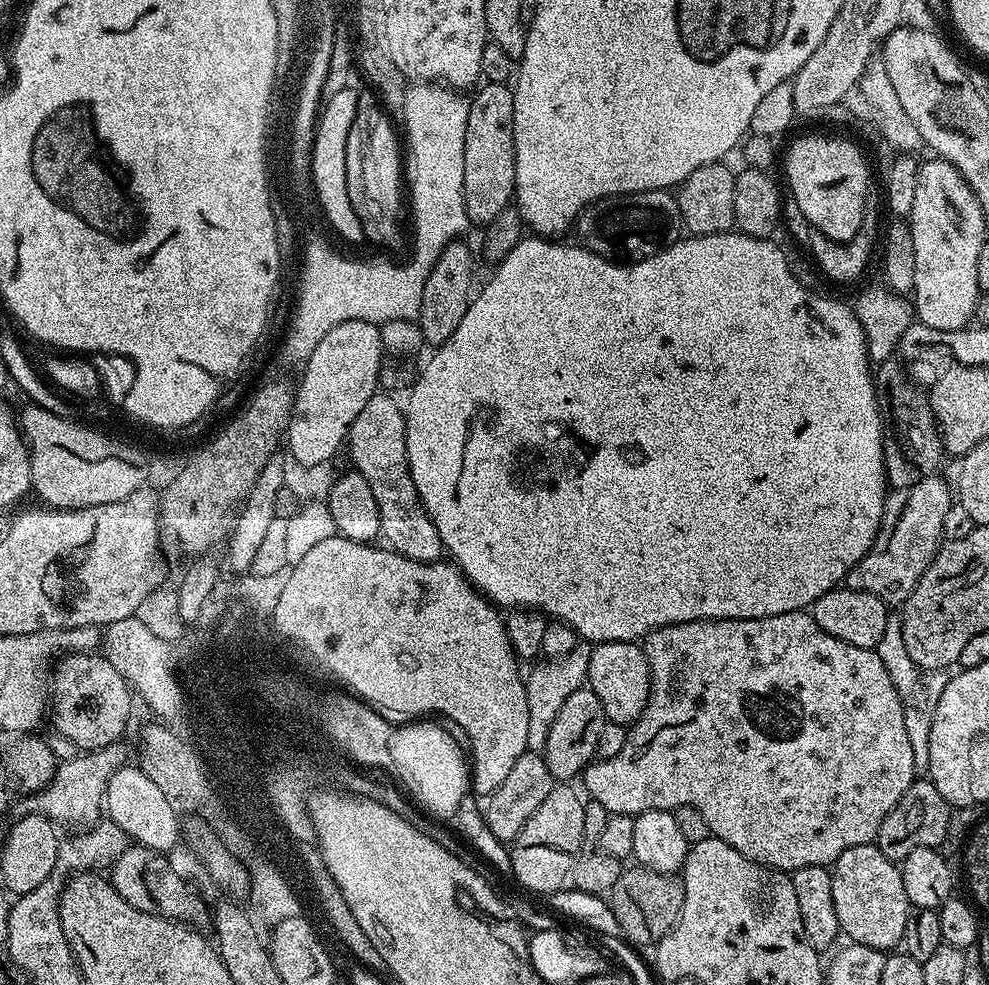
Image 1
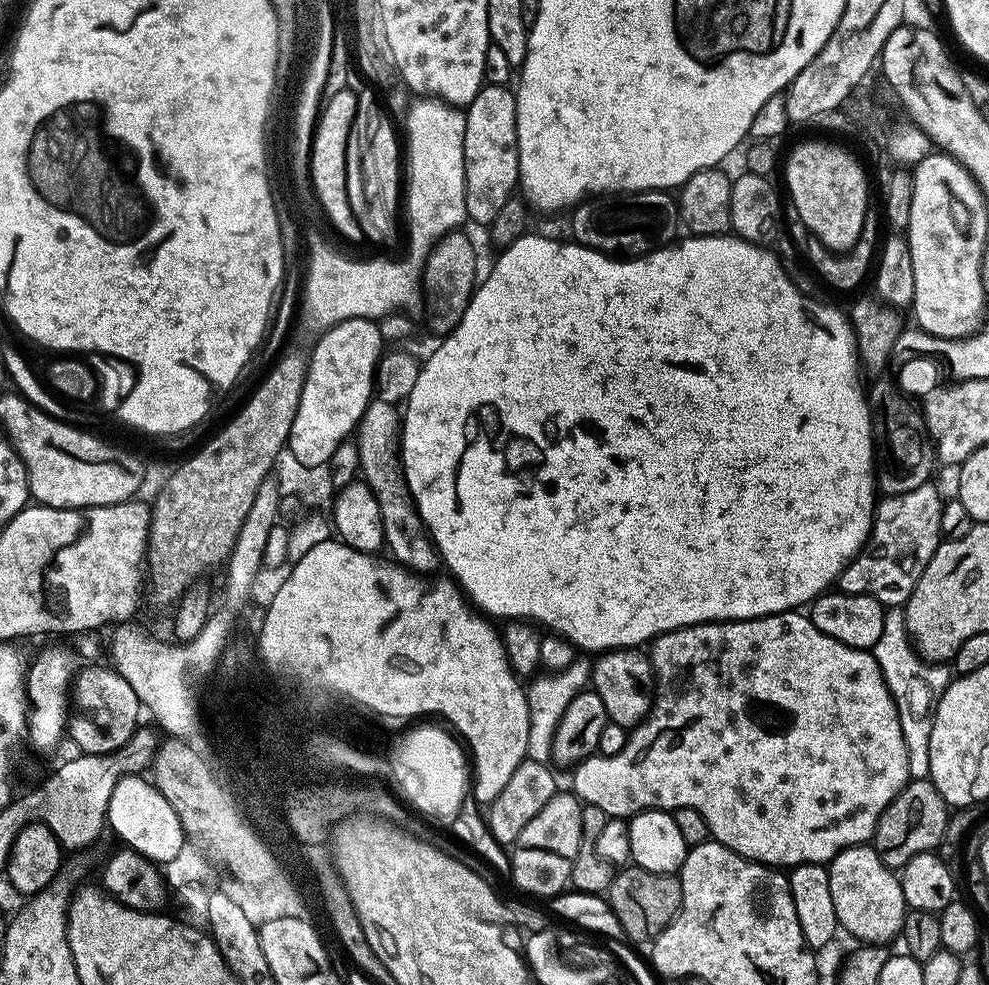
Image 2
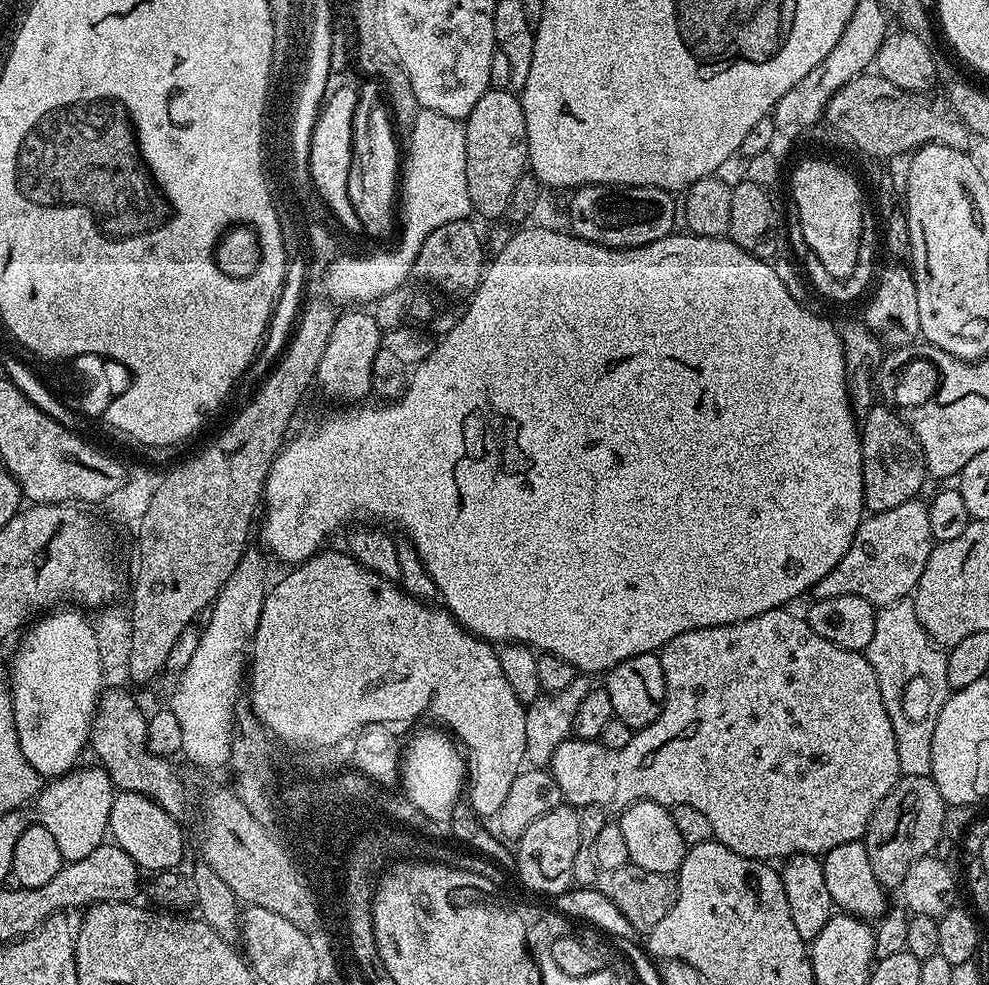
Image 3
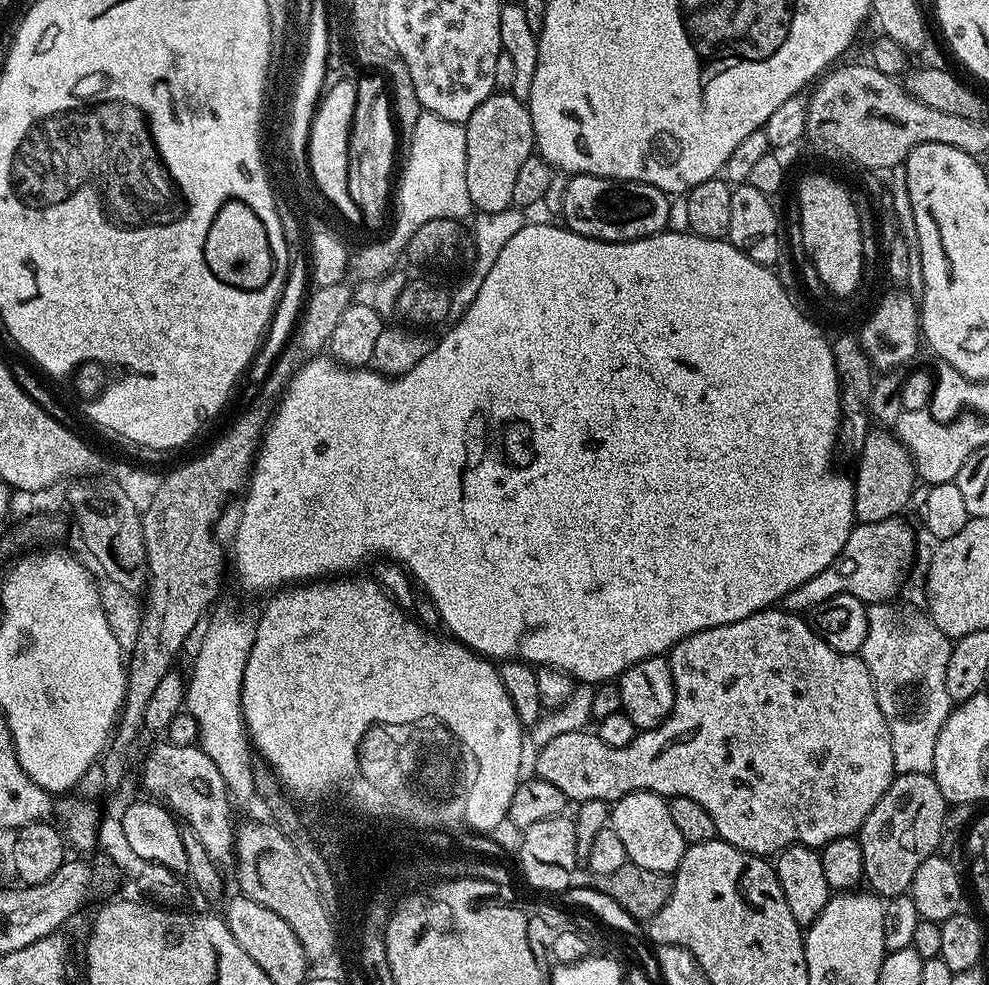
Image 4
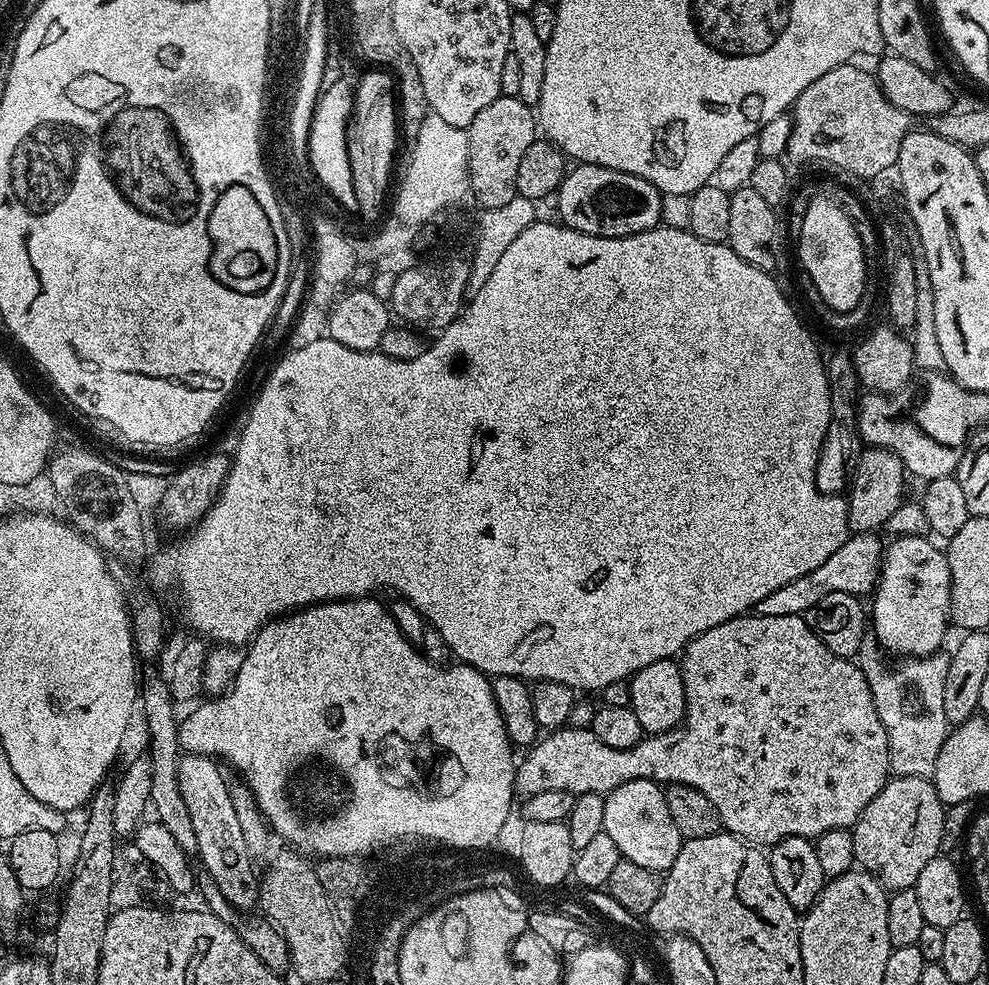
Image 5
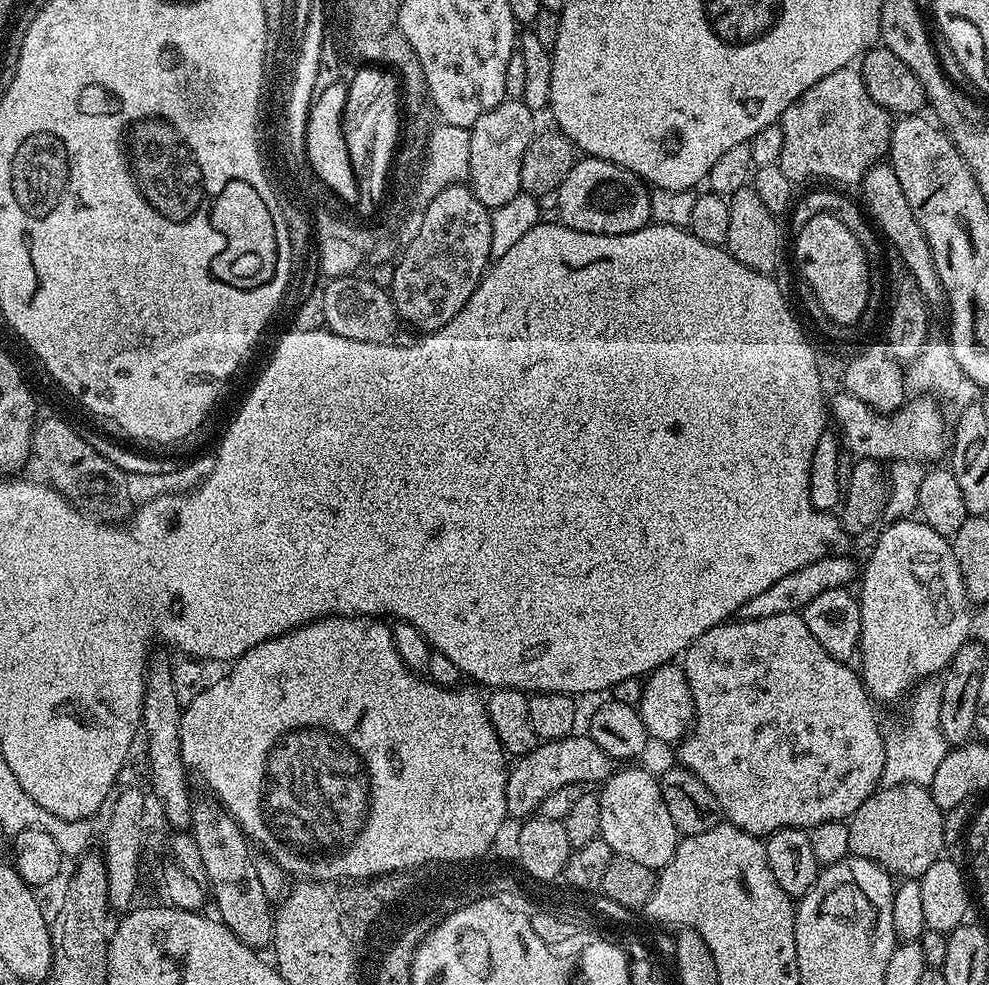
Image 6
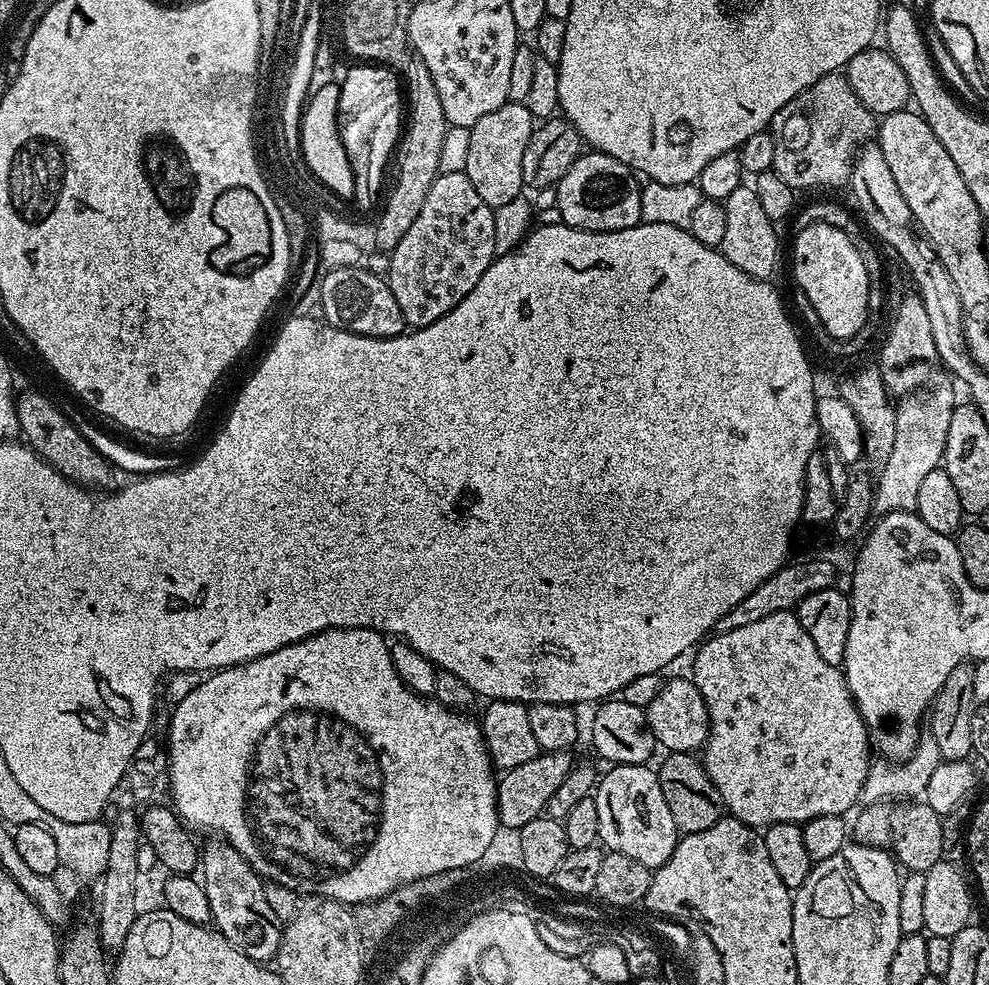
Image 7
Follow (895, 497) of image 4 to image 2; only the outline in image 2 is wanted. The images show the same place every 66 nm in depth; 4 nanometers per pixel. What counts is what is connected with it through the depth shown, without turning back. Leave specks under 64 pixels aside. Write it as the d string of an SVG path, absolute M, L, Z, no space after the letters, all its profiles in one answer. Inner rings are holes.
M877 379L877 384L867 393L872 409L874 448L879 459L881 456L888 467L888 472L876 472L876 487L884 496L897 496L910 490L918 490L918 486L929 483L933 479L932 467L937 467L938 461L921 409L917 405L915 408L912 405L915 403L891 379L884 379Z

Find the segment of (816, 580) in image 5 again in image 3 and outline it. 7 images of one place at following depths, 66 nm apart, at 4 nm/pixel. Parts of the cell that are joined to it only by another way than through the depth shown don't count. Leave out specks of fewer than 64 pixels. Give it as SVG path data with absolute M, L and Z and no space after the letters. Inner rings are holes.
M923 499L902 502L902 506L894 506L885 512L873 512L860 521L850 550L842 554L842 562L816 583L815 599L861 596L873 606L881 606L911 597L933 547L930 514Z

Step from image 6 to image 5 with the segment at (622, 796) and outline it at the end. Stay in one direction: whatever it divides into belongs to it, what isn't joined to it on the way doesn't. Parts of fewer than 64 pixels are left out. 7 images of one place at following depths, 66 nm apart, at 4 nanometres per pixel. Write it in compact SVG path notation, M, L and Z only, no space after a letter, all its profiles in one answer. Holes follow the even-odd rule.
M631 780L622 782L614 791L604 796L606 814L604 831L616 843L621 857L637 866L646 866L646 870L667 873L669 866L678 858L682 837L674 818L670 818L670 809L666 807L664 788L655 780Z

